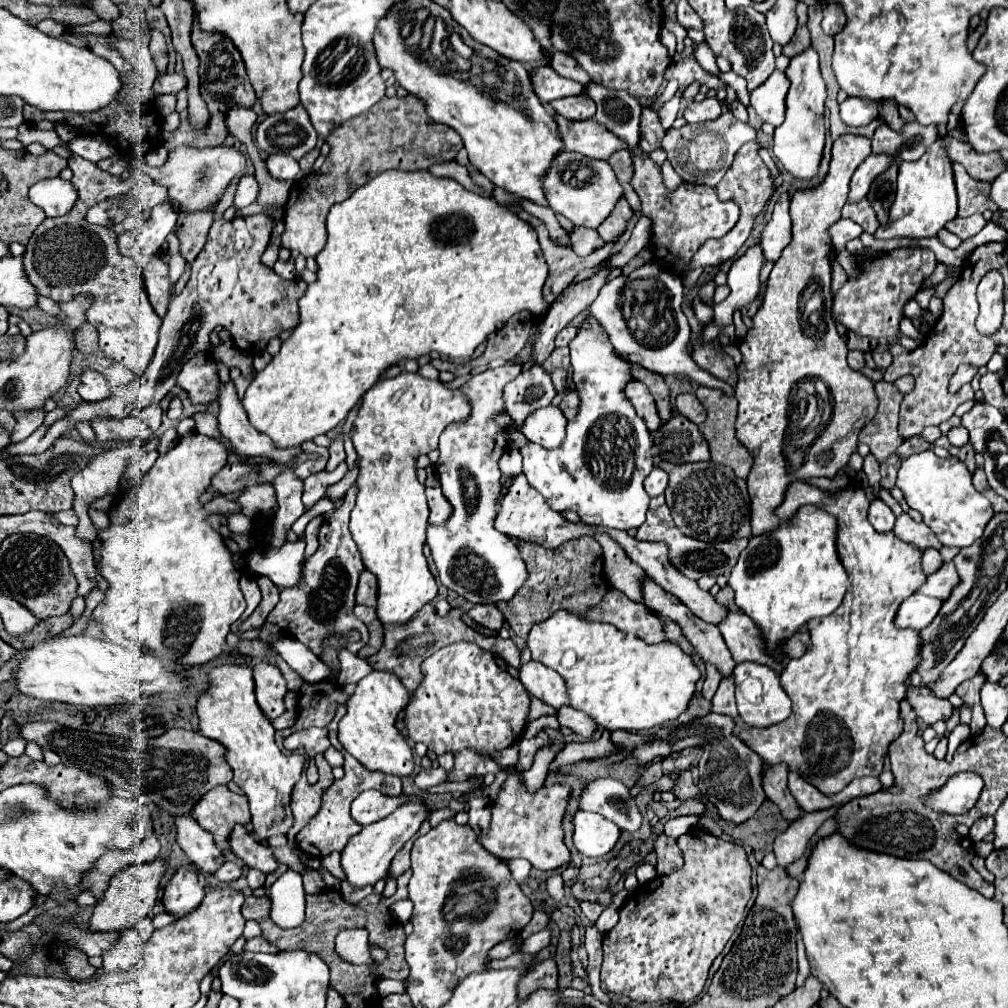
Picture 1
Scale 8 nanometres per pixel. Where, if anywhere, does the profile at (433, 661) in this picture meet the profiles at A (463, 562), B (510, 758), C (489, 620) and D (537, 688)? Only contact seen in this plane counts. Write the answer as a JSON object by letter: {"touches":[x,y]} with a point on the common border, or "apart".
{"A":"apart","B":{"touches":[504,750]},"C":"apart","D":{"touches":[525,687]}}

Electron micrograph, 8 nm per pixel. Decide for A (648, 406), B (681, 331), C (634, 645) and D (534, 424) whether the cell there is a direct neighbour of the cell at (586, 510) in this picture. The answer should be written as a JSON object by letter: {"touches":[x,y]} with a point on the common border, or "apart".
{"A":{"touches":[634,408]},"B":{"touches":[609,339]},"C":"apart","D":{"touches":[552,448]}}

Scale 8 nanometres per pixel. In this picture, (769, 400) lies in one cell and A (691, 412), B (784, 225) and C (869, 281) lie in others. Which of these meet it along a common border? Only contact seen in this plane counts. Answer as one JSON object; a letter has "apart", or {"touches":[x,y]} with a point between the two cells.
{"A":"apart","B":{"touches":[790,229]},"C":{"touches":[831,311]}}

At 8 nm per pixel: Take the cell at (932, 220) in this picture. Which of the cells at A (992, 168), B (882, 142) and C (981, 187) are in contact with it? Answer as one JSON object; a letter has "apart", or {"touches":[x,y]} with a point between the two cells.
{"A":{"touches":[945,149]},"B":{"touches":[922,154]},"C":{"touches":[955,188]}}

